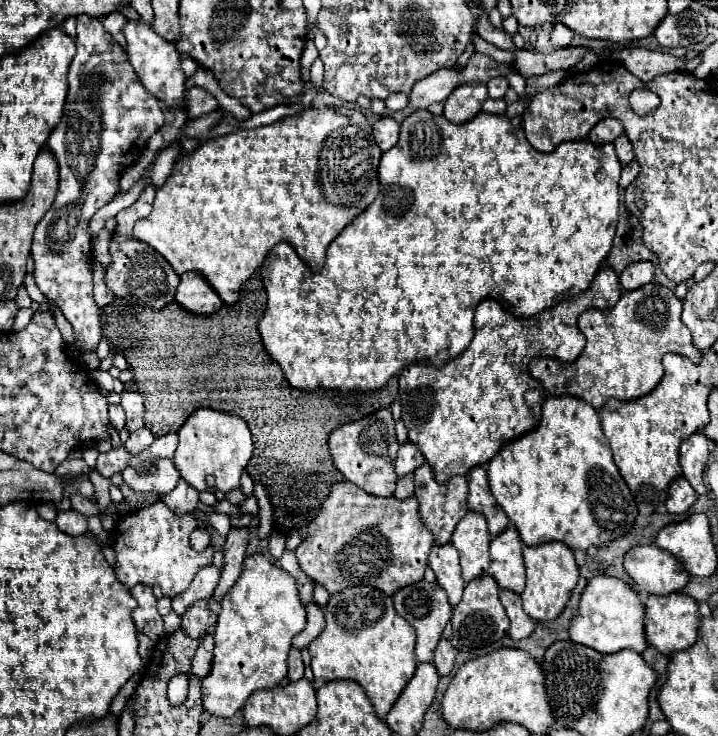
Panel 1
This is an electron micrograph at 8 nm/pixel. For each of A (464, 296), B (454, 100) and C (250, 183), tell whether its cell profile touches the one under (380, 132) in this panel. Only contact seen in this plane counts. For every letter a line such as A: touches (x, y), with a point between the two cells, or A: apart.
A: touches (397, 141)
B: apart
C: touches (375, 139)

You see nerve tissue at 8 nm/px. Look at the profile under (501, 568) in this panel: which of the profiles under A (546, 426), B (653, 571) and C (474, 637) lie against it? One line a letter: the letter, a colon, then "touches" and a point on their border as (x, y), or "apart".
A: touches (518, 534)
B: apart
C: touches (494, 579)

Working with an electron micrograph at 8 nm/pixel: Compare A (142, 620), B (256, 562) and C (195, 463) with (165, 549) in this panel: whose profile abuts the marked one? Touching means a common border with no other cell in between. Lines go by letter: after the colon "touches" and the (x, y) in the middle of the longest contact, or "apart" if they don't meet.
A: touches (141, 584)
B: apart
C: apart

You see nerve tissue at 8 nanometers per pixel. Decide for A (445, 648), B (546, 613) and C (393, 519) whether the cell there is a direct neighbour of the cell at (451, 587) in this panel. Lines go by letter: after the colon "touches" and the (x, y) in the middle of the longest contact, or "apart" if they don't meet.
A: apart
B: apart
C: touches (428, 555)

